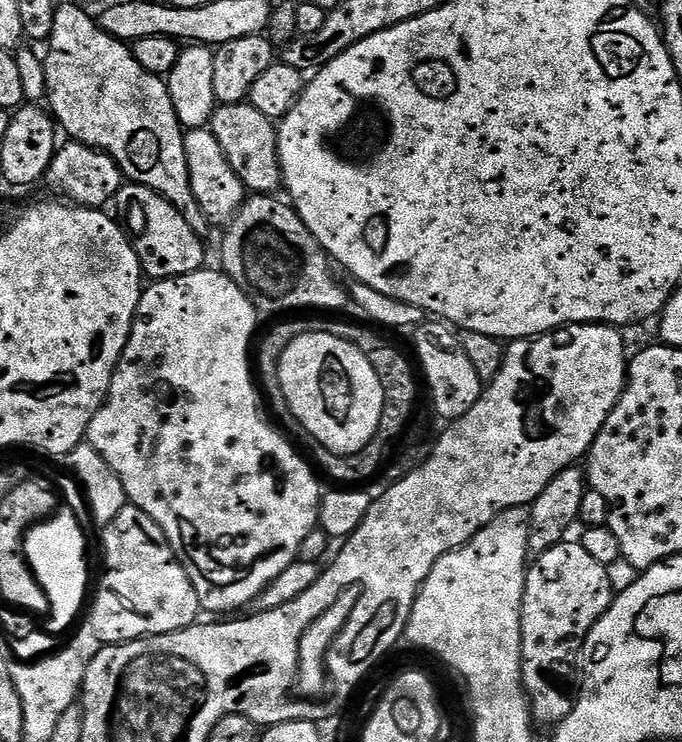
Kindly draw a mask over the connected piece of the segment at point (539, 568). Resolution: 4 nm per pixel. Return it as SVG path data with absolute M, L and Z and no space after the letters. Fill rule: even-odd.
M565 542L546 550L535 557L534 563L527 569L520 611L522 678L532 719L537 725L555 726L570 714L573 697L568 697L563 682L552 680L551 674L544 672L544 668L560 668L575 656L577 659L590 630L613 602L614 593L607 572L607 567L594 562L594 558L590 558L578 542Z

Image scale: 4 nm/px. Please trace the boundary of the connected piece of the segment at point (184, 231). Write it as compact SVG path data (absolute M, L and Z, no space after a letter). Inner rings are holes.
M125 183L116 193L114 208L120 211L119 219L138 254L141 273L149 281L169 280L175 276L199 272L205 267L205 241L194 234L190 222L186 222L186 218L182 218L176 207L159 192L141 184Z

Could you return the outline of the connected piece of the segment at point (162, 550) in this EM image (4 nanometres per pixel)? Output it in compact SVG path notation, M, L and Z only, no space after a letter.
M131 506L124 508L114 522L102 530L104 536L104 568L108 573L100 580L100 589L96 592L96 601L92 604L92 633L100 640L101 645L125 644L131 640L143 640L146 636L161 636L189 628L197 623L202 609L198 594L174 554L164 531L142 510Z

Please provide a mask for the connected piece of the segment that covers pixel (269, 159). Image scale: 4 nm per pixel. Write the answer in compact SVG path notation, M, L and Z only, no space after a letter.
M247 102L242 104L221 104L212 114L210 130L226 154L226 162L238 174L245 189L252 194L276 194L281 191L280 155L276 145L277 125L266 114L254 110Z

